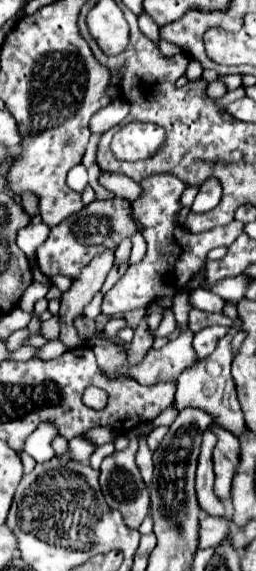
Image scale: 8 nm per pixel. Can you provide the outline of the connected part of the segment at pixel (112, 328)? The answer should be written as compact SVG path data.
M109 319L107 321L107 325L103 327L103 331L101 331L101 335L103 337L109 337L109 339L117 339L117 333L119 333L119 329L123 329L123 327L127 327L127 323L123 321L123 319Z

